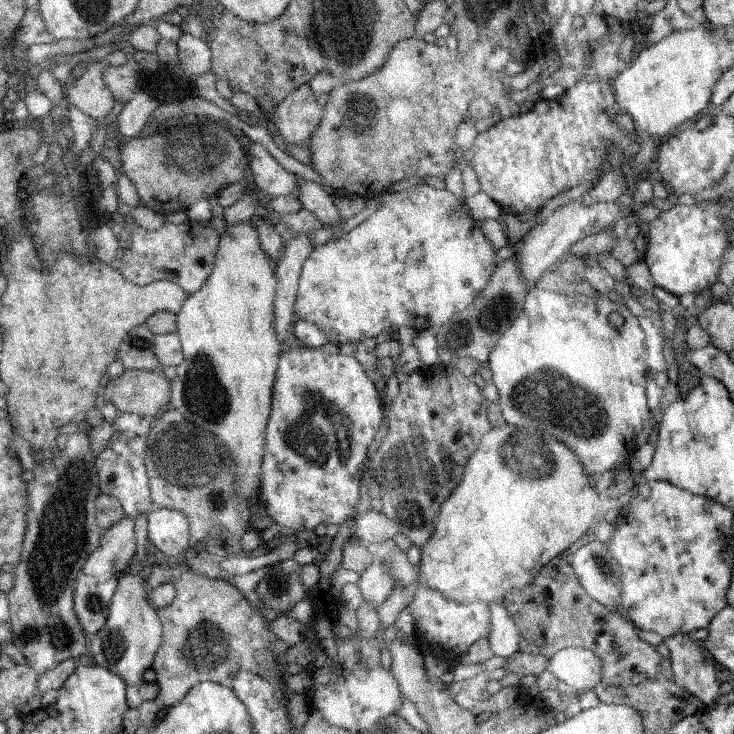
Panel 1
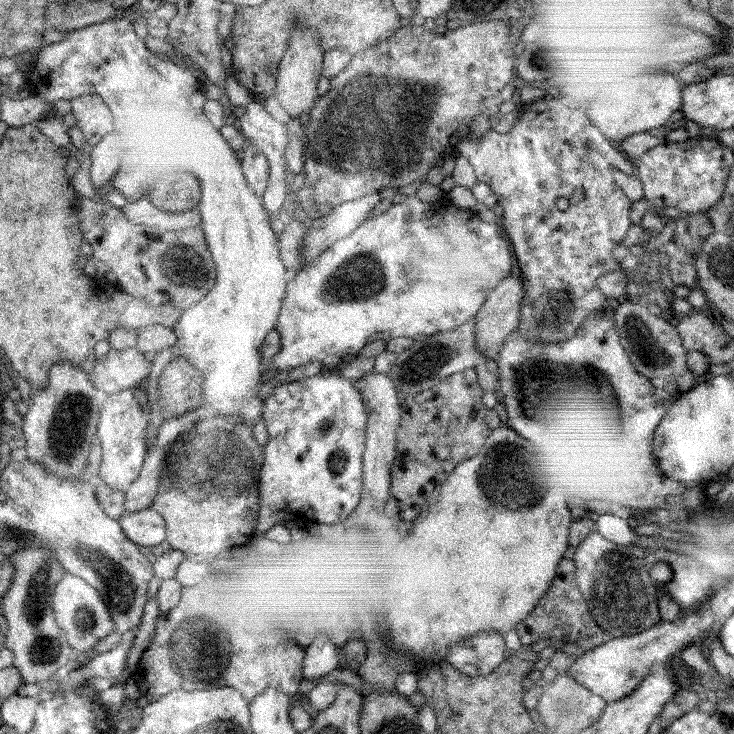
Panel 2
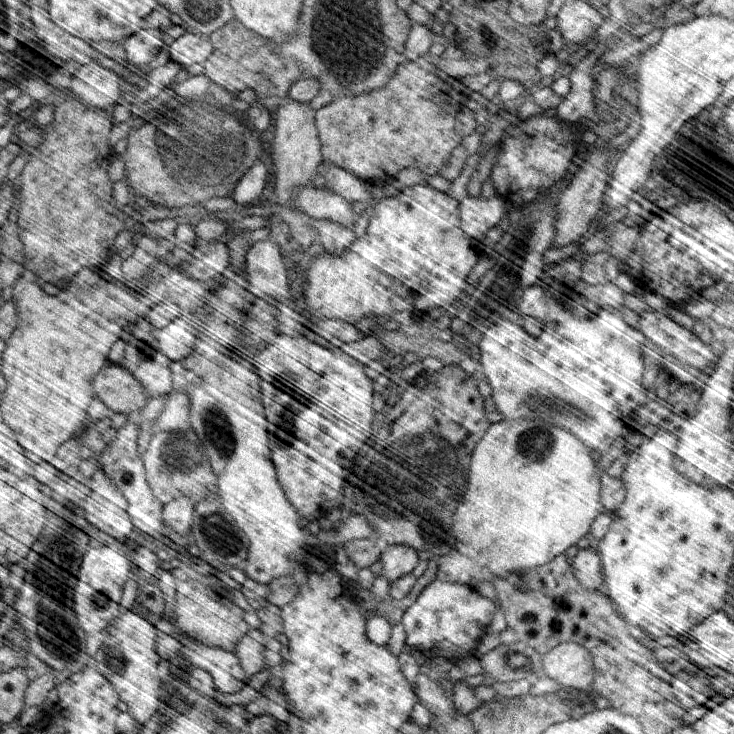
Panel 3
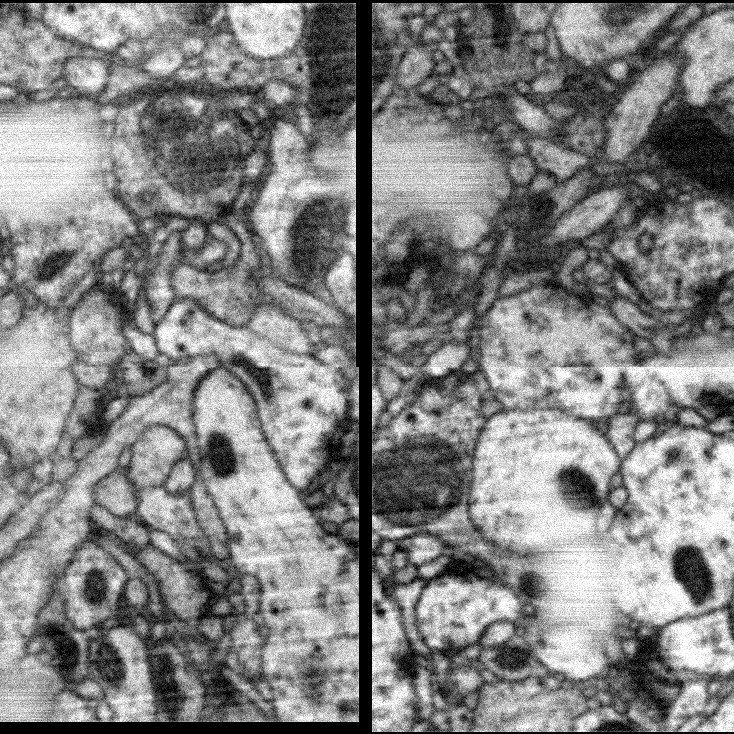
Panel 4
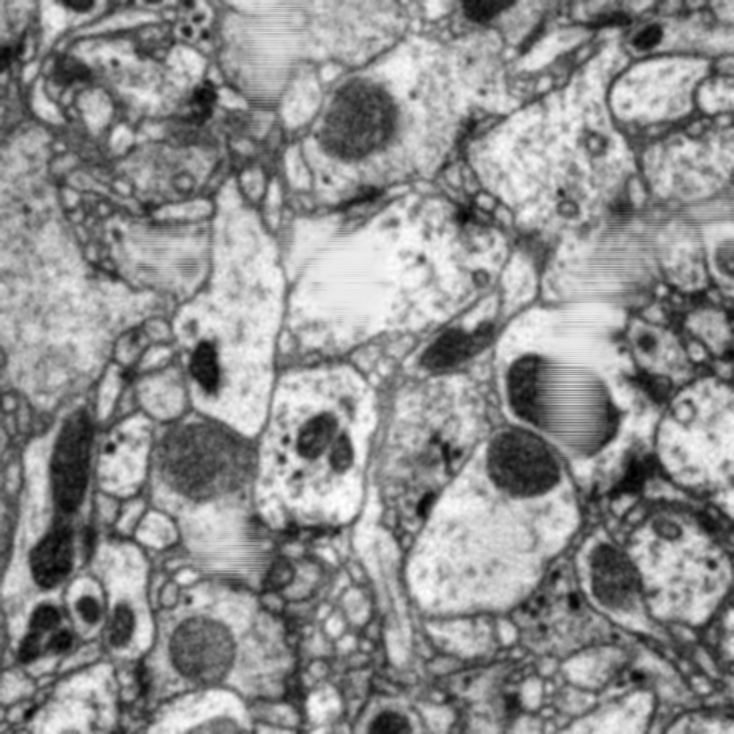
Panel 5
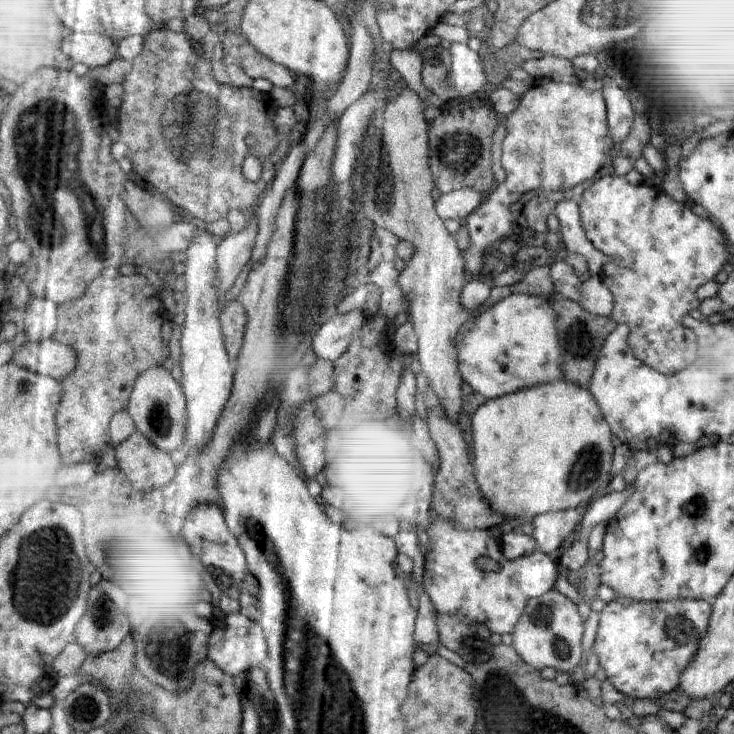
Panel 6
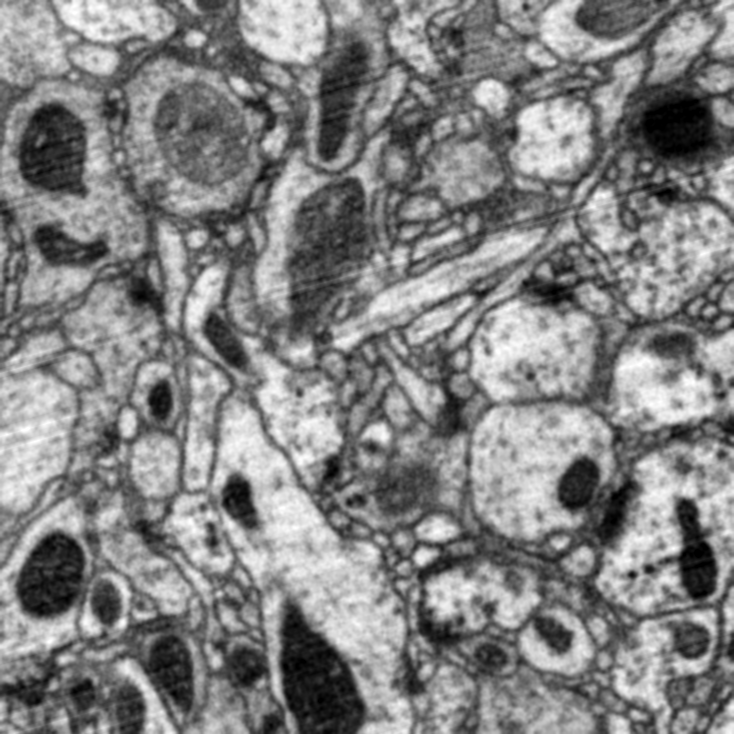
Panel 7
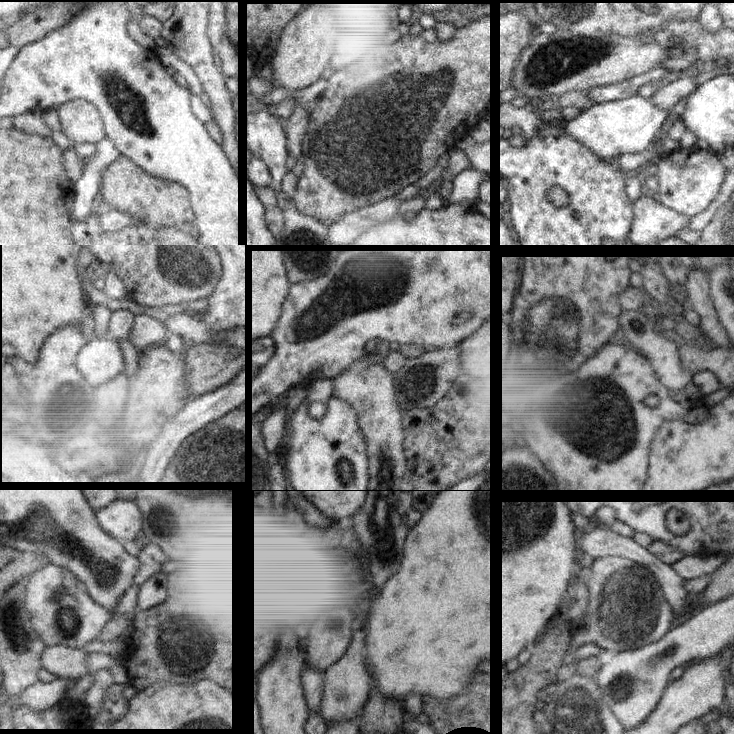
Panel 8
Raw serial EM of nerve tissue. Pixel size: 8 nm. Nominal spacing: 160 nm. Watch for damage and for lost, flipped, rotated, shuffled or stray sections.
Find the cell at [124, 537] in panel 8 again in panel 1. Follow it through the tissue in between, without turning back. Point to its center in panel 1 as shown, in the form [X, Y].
[169, 530]

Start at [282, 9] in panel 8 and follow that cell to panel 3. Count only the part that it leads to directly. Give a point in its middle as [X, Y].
[351, 35]

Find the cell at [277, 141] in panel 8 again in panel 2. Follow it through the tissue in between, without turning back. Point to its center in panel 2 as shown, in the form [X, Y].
[262, 132]

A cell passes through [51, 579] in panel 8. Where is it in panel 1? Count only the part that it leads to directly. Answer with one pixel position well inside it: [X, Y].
[95, 587]

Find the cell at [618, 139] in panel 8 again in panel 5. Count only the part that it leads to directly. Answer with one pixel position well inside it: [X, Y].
[662, 88]

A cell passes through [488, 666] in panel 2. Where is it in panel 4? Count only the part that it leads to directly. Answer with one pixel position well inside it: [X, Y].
[453, 612]

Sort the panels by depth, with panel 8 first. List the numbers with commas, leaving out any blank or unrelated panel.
8, 2, 5, 1, 3, 4, 7, 6

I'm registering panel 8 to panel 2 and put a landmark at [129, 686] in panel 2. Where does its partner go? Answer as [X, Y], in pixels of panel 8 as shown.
[116, 681]

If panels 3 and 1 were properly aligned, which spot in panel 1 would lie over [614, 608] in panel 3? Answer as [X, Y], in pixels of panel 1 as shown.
[614, 608]

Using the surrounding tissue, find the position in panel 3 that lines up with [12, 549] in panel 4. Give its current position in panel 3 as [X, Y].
[21, 562]

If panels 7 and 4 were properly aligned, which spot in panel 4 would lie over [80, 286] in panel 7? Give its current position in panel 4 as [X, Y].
[69, 289]

